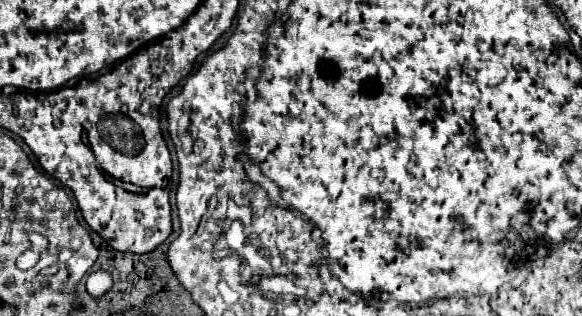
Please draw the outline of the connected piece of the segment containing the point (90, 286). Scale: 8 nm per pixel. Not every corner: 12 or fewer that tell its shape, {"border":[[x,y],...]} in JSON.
{"border":[[93,272],[87,278],[87,292],[101,296],[113,286],[109,272]]}

